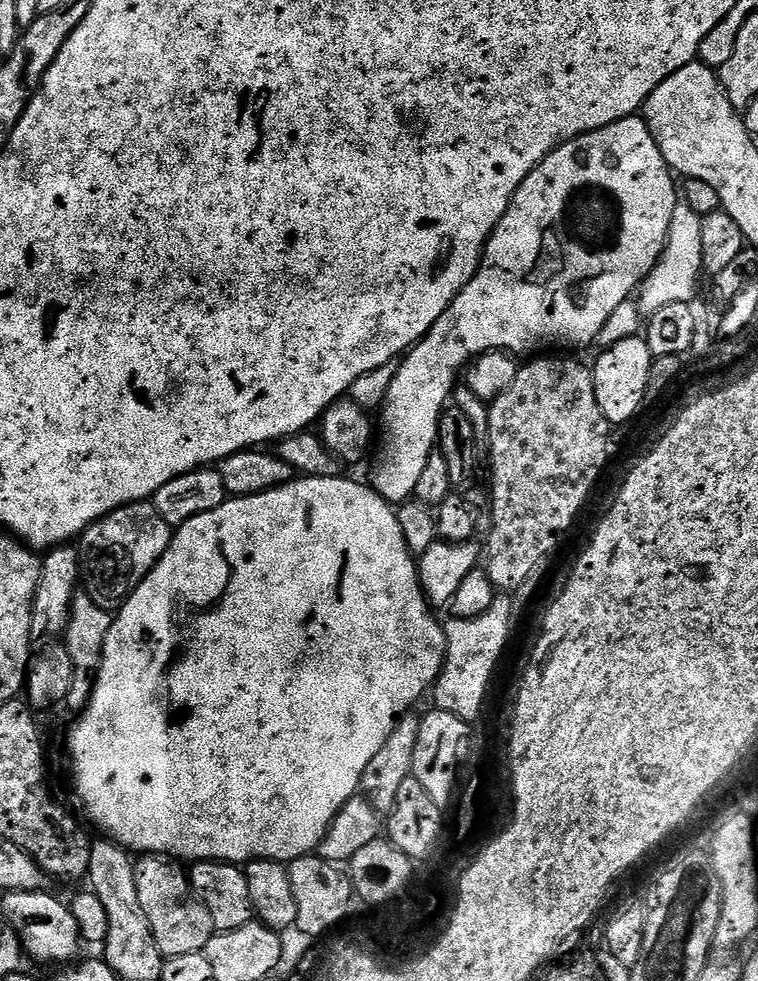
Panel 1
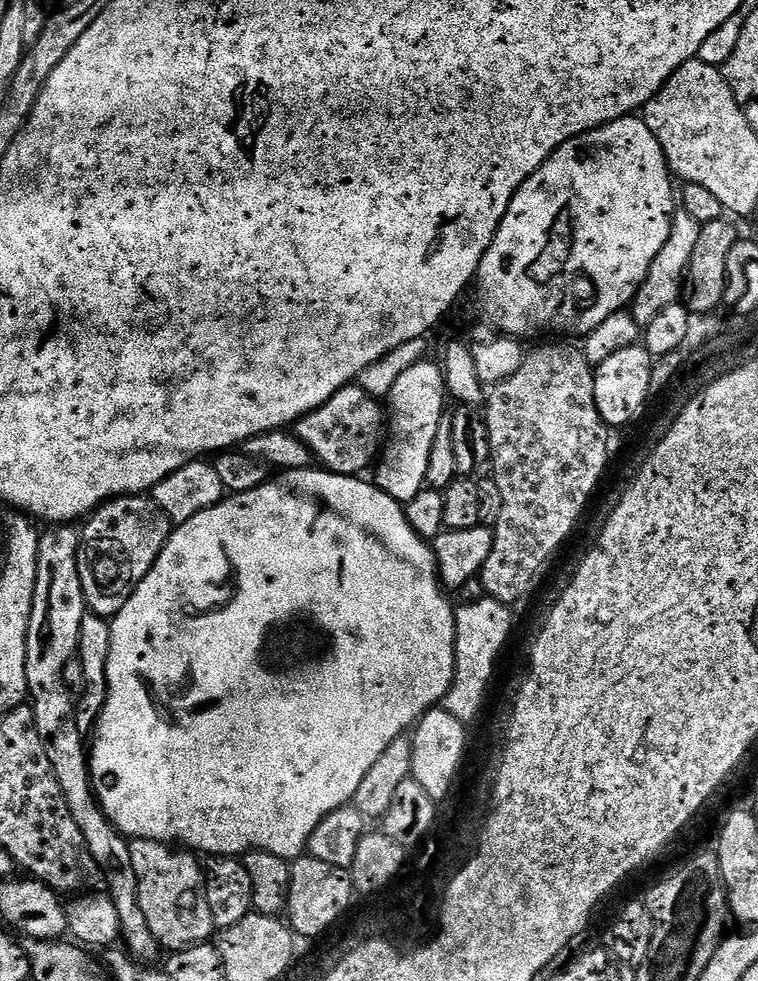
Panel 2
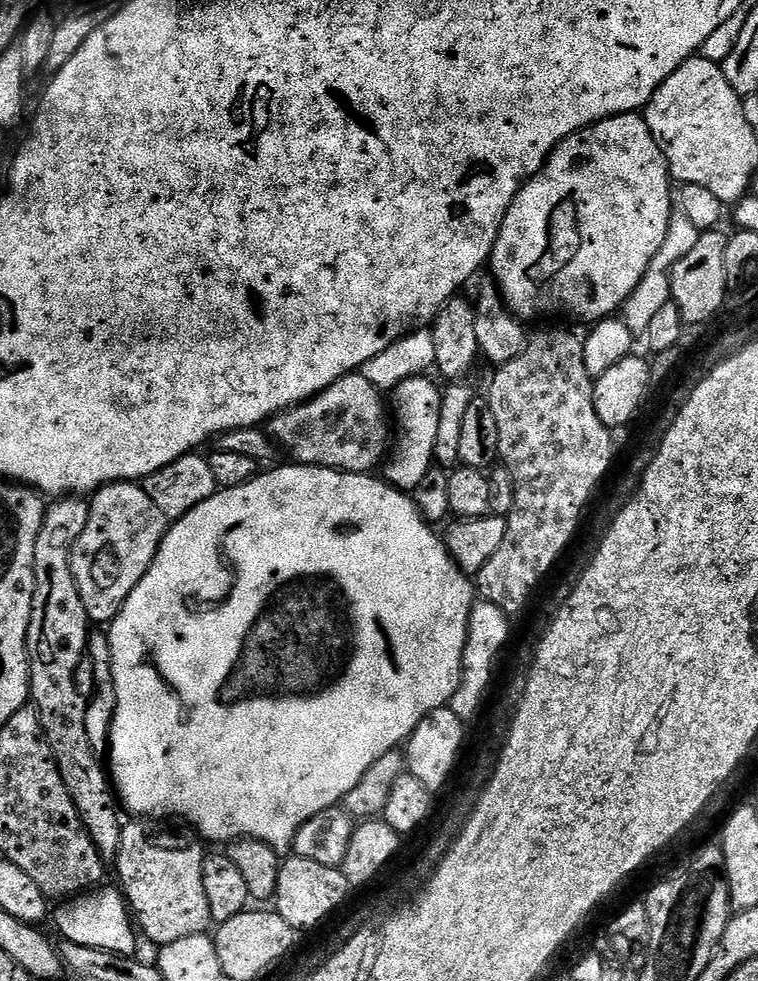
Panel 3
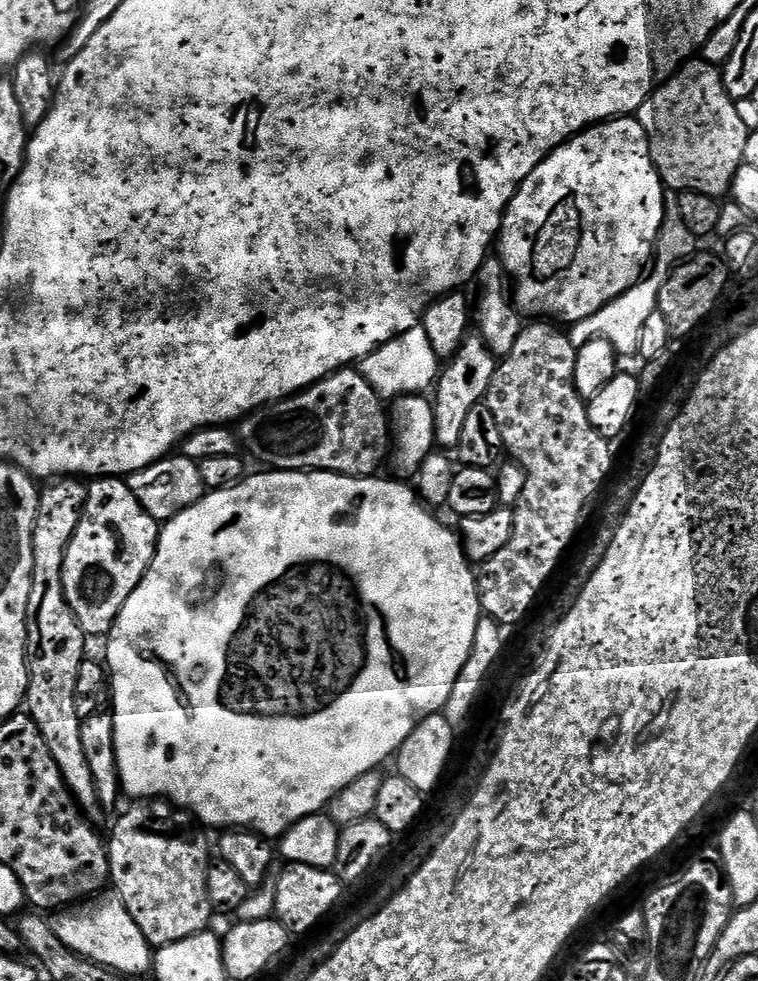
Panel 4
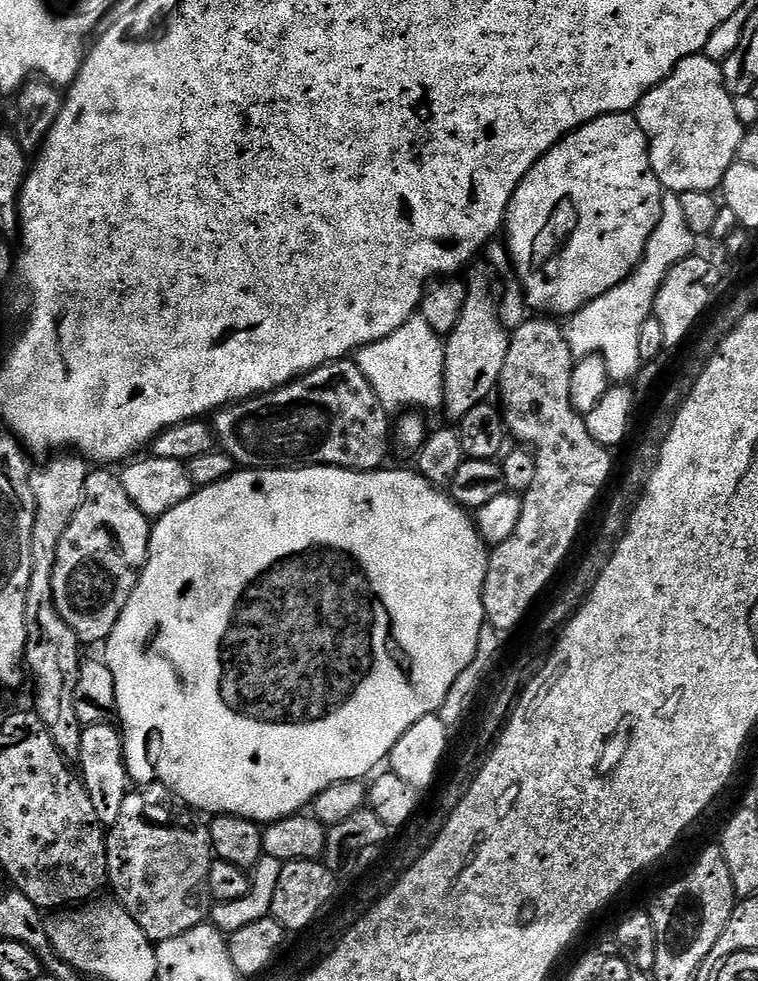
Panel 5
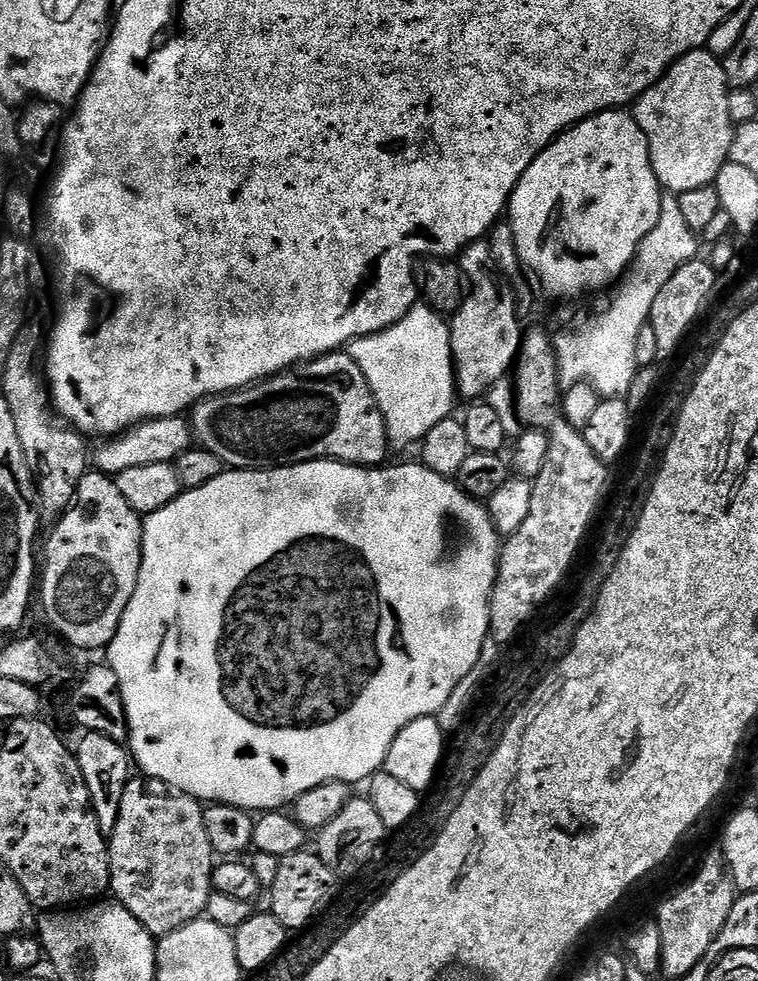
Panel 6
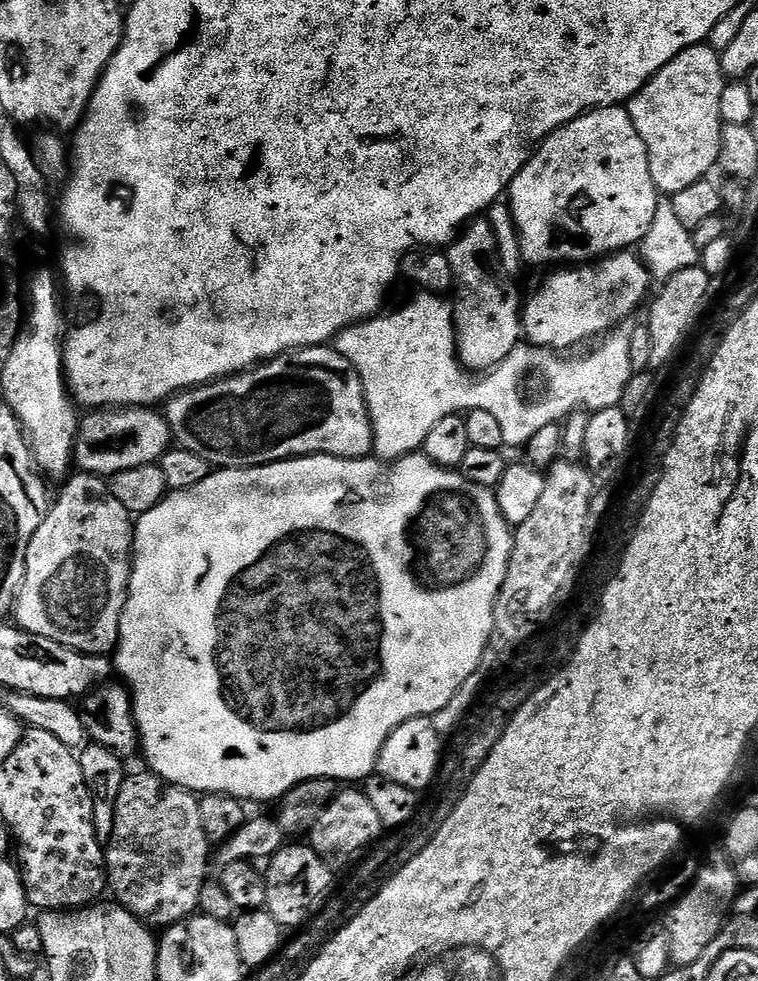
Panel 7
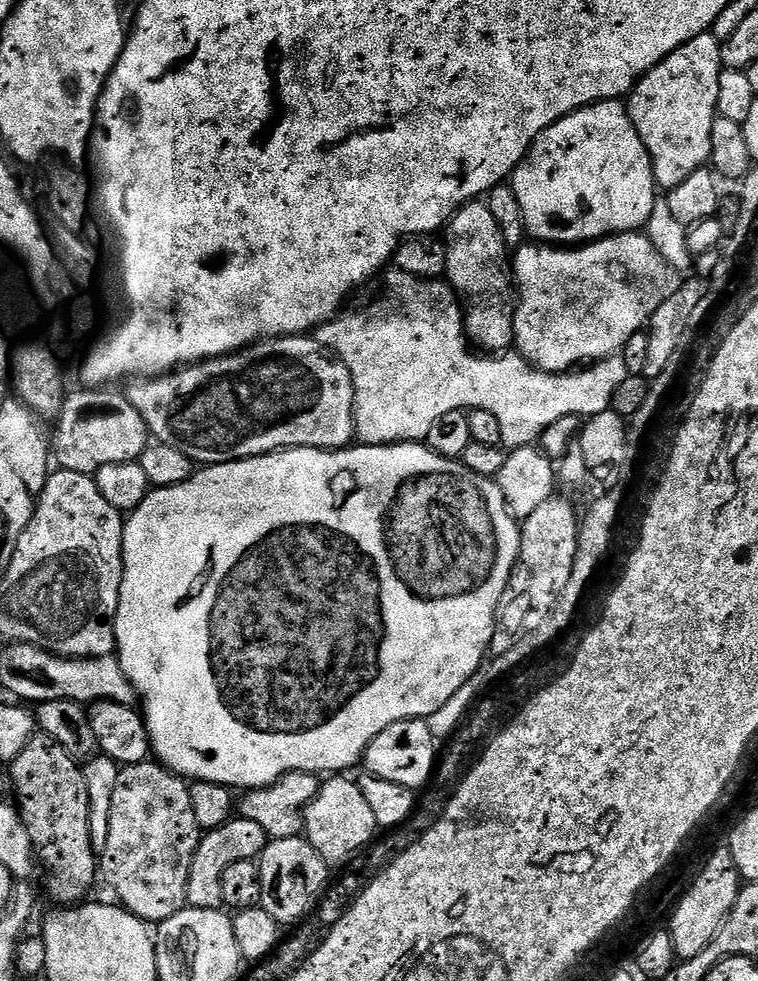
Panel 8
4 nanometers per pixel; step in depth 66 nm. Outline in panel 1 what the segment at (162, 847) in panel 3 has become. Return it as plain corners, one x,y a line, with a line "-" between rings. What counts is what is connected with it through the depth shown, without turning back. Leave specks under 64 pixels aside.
144,854
139,857
136,877
138,899
142,901
150,930
154,930
154,938
165,957
203,952
217,930
210,918
210,910
206,910
192,891
192,881
185,865
172,858

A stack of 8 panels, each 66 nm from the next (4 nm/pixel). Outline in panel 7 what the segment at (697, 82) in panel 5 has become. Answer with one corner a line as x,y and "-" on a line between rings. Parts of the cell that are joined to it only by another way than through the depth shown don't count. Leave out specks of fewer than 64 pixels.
707,43
682,50
626,107
634,122
634,130
646,142
650,158
650,178
654,178
657,193
671,194
694,186
705,179
711,168
720,163
720,147
725,123
722,120
720,95
726,77
720,65
720,52

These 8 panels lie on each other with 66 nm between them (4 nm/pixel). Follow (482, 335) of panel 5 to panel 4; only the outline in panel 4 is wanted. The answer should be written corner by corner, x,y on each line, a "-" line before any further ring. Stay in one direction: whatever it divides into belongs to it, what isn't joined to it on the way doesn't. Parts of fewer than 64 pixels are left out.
480,334
469,335
455,356
443,365
442,371
434,385
434,434
437,445
444,450
455,450
462,439
466,418
474,406
478,406
487,397
490,382
496,373
498,357
488,347
488,343

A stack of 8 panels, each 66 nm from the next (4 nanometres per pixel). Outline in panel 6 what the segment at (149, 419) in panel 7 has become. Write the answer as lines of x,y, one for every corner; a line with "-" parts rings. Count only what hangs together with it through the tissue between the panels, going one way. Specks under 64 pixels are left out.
183,415
167,416
157,420
143,420
132,428
127,428
118,436
105,439
90,452
90,464
95,471
104,472
115,478
122,470
131,470
133,466
154,466
172,464
179,456
194,447
192,425

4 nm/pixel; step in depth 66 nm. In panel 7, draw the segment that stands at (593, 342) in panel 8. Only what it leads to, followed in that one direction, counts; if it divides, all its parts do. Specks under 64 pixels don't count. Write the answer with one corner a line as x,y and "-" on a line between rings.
625,250
614,252
604,257
595,266
564,266
552,270
548,277
536,288
532,297
527,297
522,308
522,332
535,347
545,350
560,350
556,348
576,348
587,340
595,341
613,329
635,310
643,300
650,285
650,273
644,261
635,251

